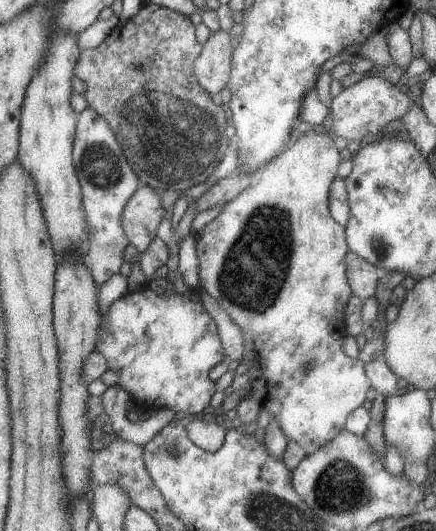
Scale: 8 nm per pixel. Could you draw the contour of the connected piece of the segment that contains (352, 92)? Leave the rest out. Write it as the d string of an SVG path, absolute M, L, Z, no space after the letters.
M364 77L355 85L343 87L337 97L331 99L329 116L332 120L332 136L343 138L345 142L361 141L369 133L383 132L386 125L393 120L400 120L411 105L411 97L403 93L397 84L390 83L381 77Z

